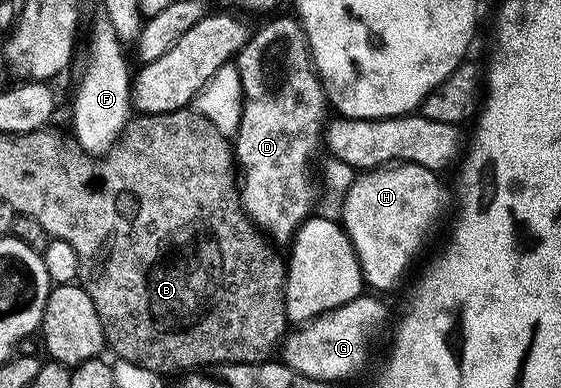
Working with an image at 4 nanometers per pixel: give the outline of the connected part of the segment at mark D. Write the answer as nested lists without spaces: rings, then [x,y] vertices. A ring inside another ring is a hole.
[[[295,17],[275,18],[268,20],[273,22],[266,23],[261,30],[259,27],[238,55],[244,89],[244,115],[240,131],[234,135],[234,158],[242,175],[242,189],[238,197],[244,213],[273,243],[288,244],[299,232],[300,225],[314,214],[312,205],[316,202],[318,190],[312,187],[312,161],[324,146],[324,132],[330,121],[330,103],[324,83],[316,73],[316,63],[312,61],[312,49],[303,26]]]

